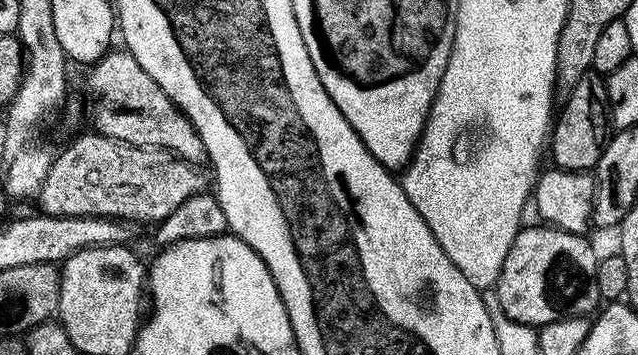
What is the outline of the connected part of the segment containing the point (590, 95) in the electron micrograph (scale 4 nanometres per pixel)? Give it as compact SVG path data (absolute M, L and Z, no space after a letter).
M596 73L585 74L578 83L572 88L572 92L561 103L560 109L556 114L556 121L552 126L552 133L548 138L548 154L554 157L553 165L559 170L577 170L579 172L593 171L597 166L600 156L604 152L611 133L612 125L608 113L607 102L609 100L606 91L606 78Z

